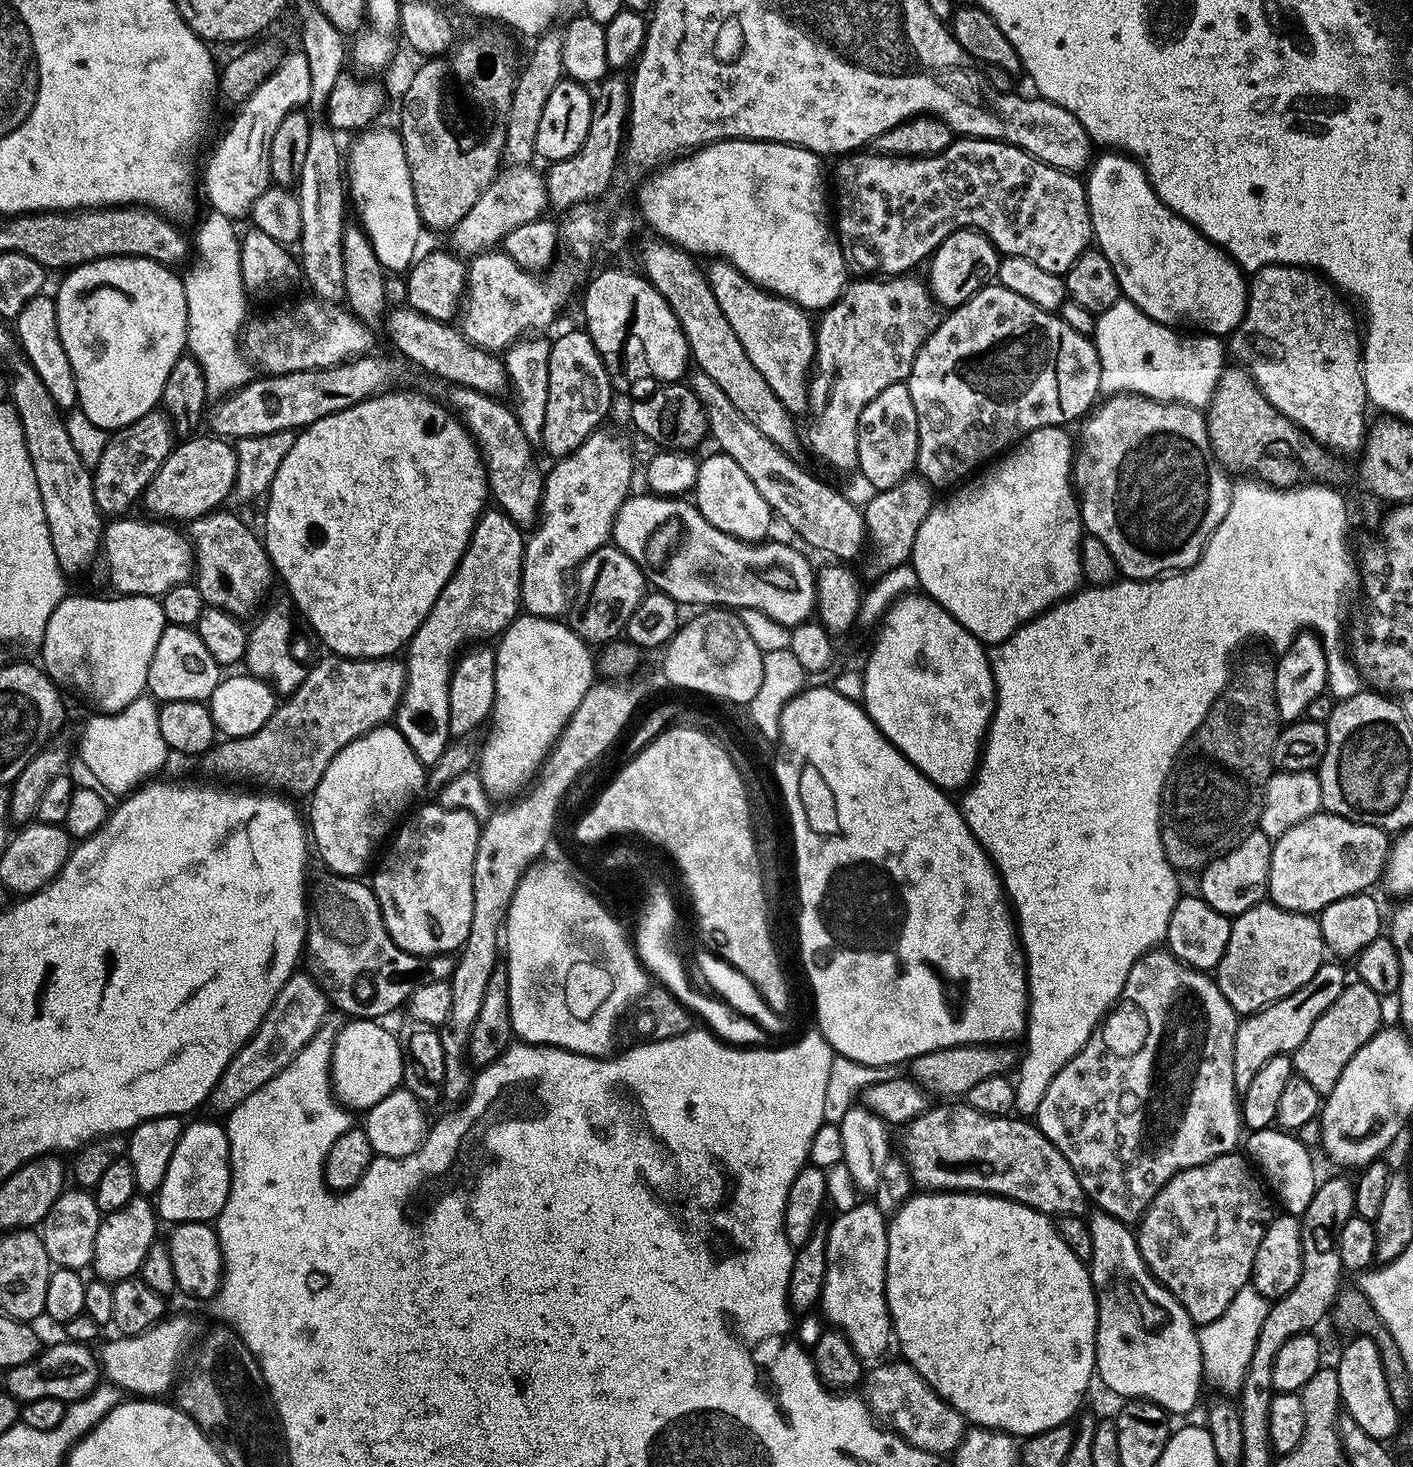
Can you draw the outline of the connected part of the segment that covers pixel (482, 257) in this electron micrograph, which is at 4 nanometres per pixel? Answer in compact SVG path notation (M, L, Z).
M484 250L476 256L466 268L466 287L462 303L458 309L459 331L464 333L464 338L477 348L485 349L493 354L507 350L517 340L527 337L529 333L536 334L539 328L548 328L556 320L556 315L564 308L568 295L576 288L576 276L580 268L572 260L557 259L544 273L544 284L535 276L535 271L521 268L519 264L503 250Z

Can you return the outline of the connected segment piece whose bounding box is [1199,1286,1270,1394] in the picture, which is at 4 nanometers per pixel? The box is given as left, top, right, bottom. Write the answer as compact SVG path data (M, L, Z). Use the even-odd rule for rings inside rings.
M1249 1286L1234 1294L1234 1300L1218 1319L1199 1329L1204 1376L1211 1377L1224 1391L1221 1393L1239 1393L1246 1370L1250 1366L1250 1358L1254 1354L1254 1346L1258 1342L1258 1330L1262 1330L1262 1322L1266 1322L1269 1307L1270 1301L1261 1294L1259 1288Z

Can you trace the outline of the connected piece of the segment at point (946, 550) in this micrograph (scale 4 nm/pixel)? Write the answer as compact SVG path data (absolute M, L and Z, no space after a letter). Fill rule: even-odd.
M1060 426L1035 428L979 474L961 483L945 504L932 507L918 526L910 565L924 587L921 589L985 645L1003 644L1021 624L1071 597L1081 587L1082 525L1074 491L1074 440L1064 431Z

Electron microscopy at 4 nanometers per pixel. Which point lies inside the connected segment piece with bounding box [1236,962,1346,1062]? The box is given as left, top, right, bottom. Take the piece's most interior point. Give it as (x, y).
(1280, 1027)

